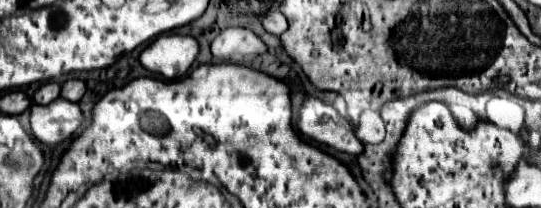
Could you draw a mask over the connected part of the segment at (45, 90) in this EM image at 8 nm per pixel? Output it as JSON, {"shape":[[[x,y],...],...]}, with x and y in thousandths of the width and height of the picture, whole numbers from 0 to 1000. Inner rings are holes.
{"shape":[[[91,389],[91,399],[79,399],[65,457],[61,457],[61,486],[68,505],[91,505],[98,476],[105,476],[113,447],[113,409],[105,389]]]}

